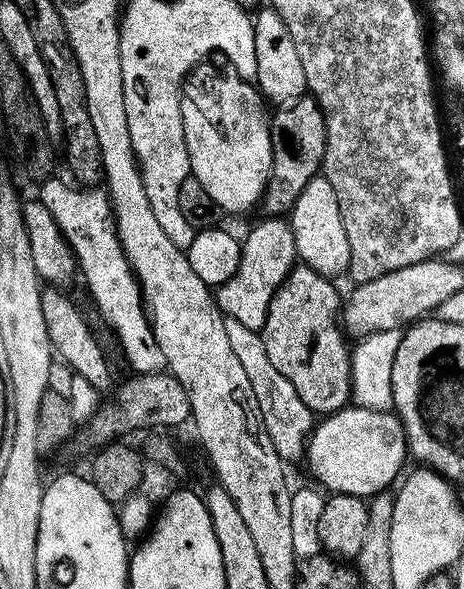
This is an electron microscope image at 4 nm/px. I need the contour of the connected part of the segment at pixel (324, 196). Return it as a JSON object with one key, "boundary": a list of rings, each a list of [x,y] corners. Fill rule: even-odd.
{"boundary":[[[316,175],[309,180],[299,199],[295,199],[287,220],[293,229],[300,264],[330,279],[337,279],[348,270],[351,247],[347,243],[347,231],[343,231],[343,215],[339,215],[335,187],[331,187],[325,176]]]}

